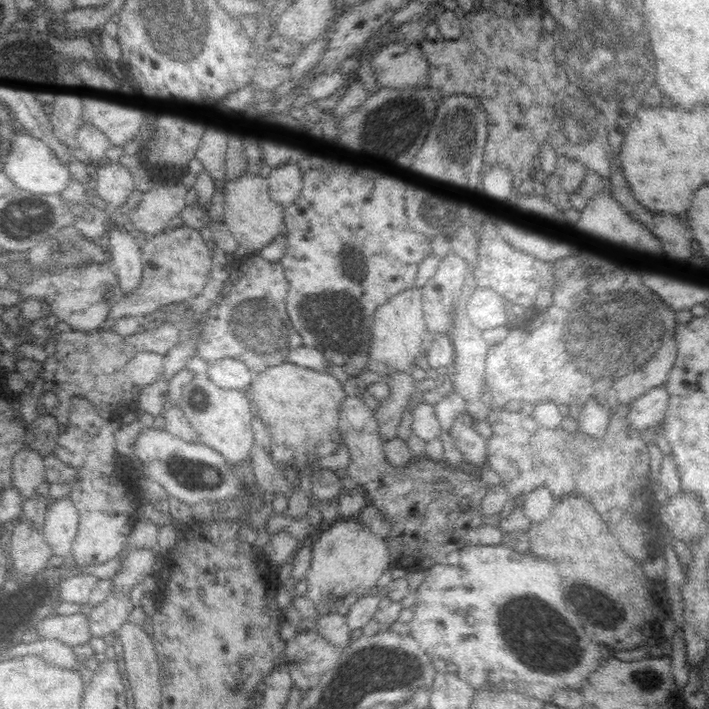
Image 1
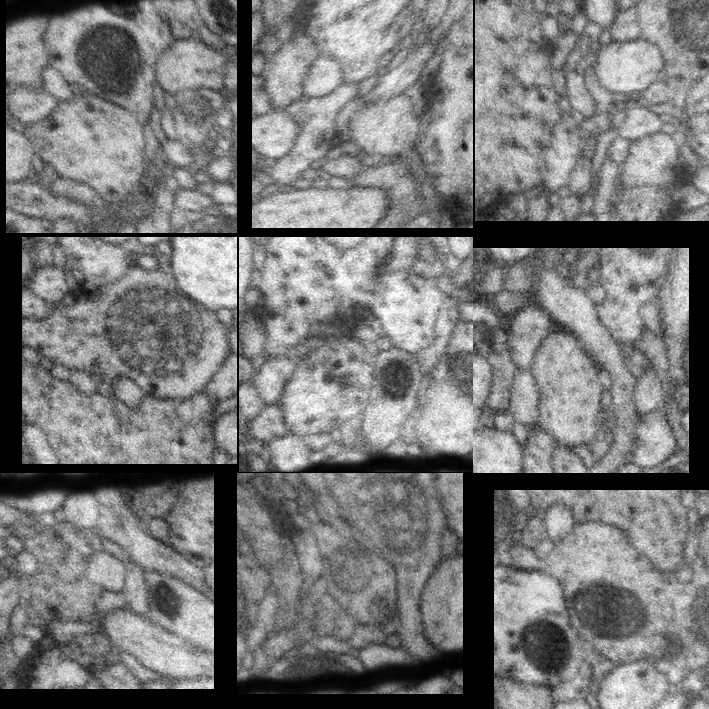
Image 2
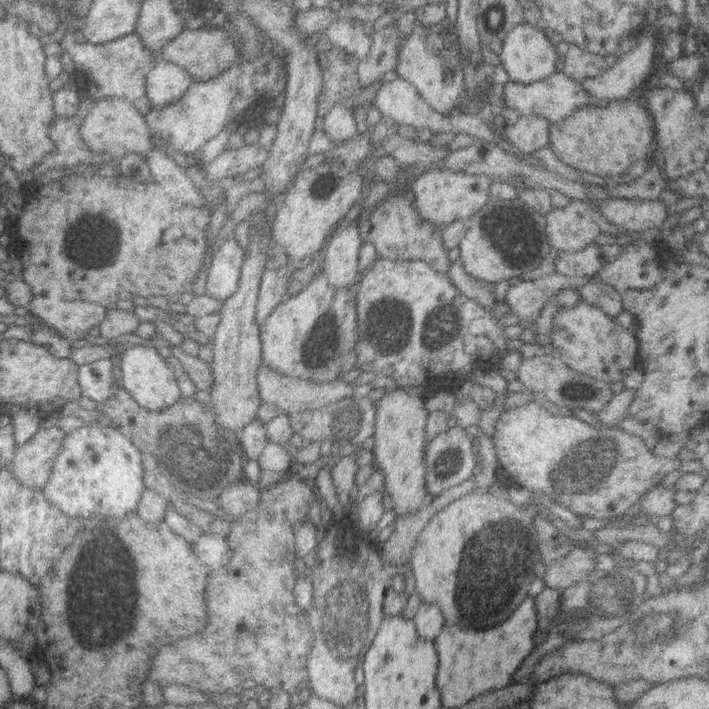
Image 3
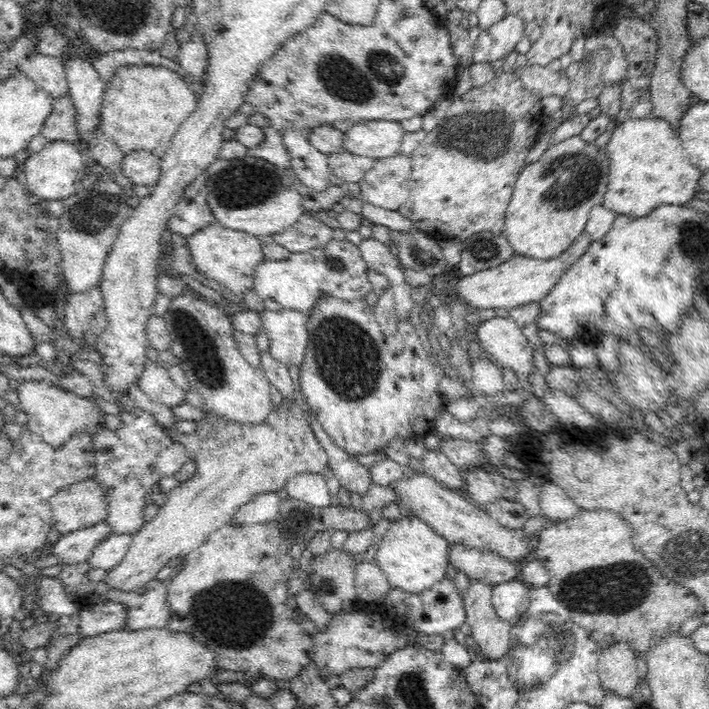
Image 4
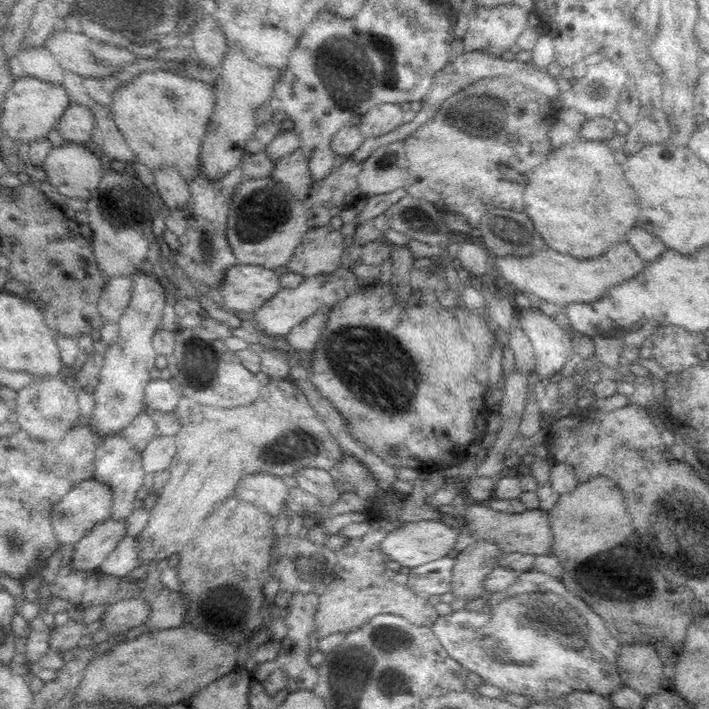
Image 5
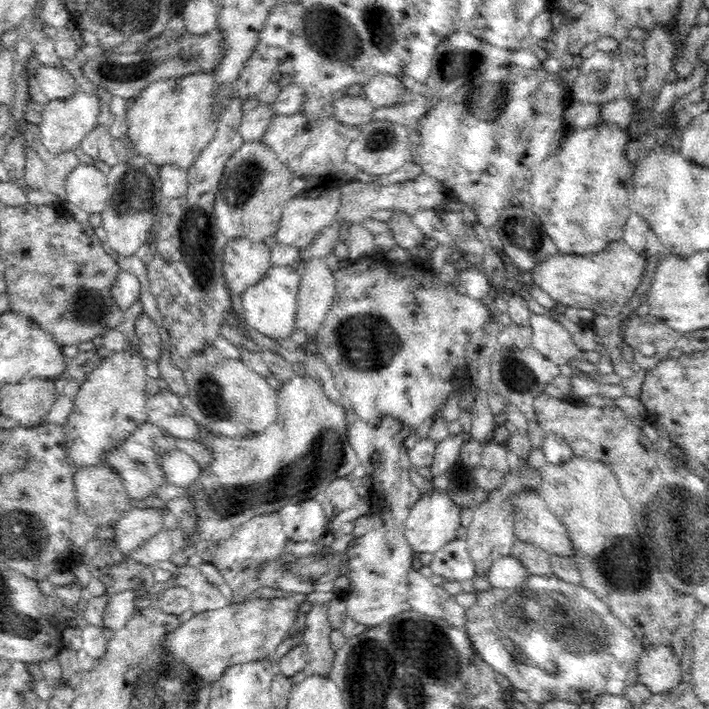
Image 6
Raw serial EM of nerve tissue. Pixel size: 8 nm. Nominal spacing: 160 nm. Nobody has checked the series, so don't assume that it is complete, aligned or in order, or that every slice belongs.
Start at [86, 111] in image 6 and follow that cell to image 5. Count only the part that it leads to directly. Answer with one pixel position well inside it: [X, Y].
[33, 105]

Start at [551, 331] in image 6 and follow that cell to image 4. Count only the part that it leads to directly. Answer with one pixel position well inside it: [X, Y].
[501, 338]

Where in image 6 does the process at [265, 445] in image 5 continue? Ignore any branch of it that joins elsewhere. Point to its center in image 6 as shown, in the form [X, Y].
[303, 456]

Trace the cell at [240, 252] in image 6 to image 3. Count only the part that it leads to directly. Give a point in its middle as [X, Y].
[441, 198]

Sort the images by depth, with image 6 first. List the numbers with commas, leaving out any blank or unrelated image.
6, 5, 4, 3, 2, 1

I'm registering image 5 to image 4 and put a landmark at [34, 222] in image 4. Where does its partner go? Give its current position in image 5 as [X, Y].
[58, 222]

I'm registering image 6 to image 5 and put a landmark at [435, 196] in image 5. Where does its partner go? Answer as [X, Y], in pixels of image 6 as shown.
[439, 187]

